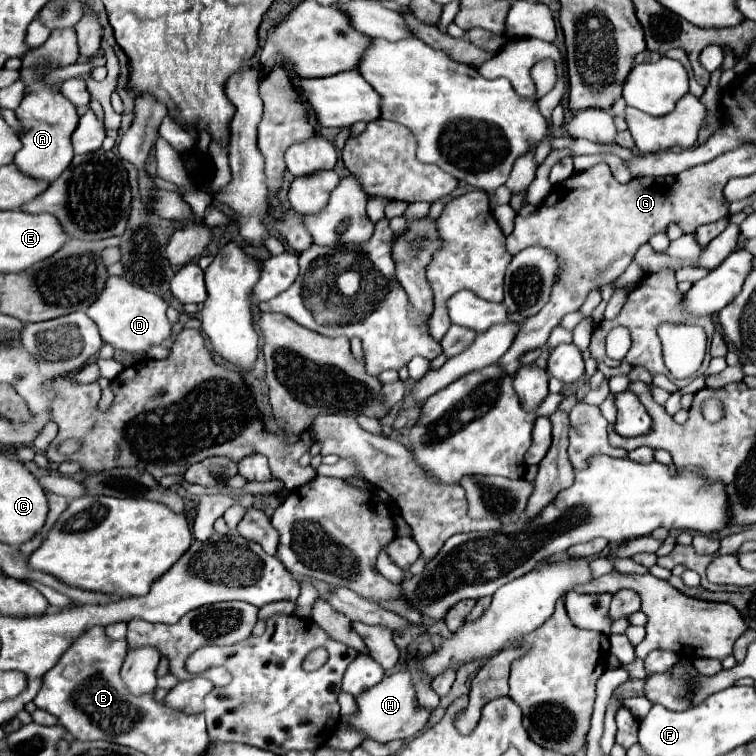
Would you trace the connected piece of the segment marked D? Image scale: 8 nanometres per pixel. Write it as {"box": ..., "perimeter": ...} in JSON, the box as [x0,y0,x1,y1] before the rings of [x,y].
{"box":[86,276,172,352],"perimeter":[[[108,276],[104,290],[86,314],[94,320],[106,344],[126,352],[146,352],[170,336],[172,324],[166,318],[166,308],[168,304],[160,296],[146,292],[140,286],[132,286],[122,276]]]}

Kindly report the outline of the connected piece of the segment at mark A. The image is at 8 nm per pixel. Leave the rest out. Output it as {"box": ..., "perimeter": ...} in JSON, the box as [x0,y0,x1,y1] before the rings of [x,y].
{"box":[14,70,78,182],"perimeter":[[[20,70],[20,76],[30,88],[30,94],[24,96],[22,104],[16,108],[16,118],[22,124],[22,148],[14,156],[14,164],[22,174],[34,180],[54,182],[74,158],[70,136],[78,126],[78,114],[76,108],[68,104],[68,100],[58,92],[58,88],[52,88],[42,82],[44,74],[36,74],[36,70]]]}

